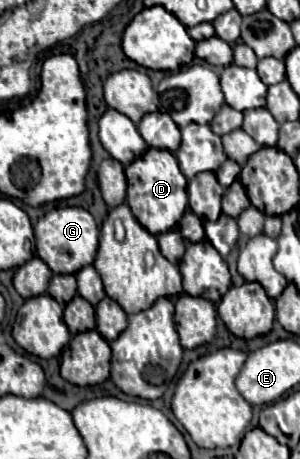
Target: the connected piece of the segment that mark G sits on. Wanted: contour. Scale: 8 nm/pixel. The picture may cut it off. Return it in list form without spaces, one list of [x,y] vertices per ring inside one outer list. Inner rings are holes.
[[[58,207],[46,213],[34,225],[36,253],[50,267],[52,273],[76,273],[86,265],[94,263],[98,251],[98,227],[94,217],[82,207]]]

